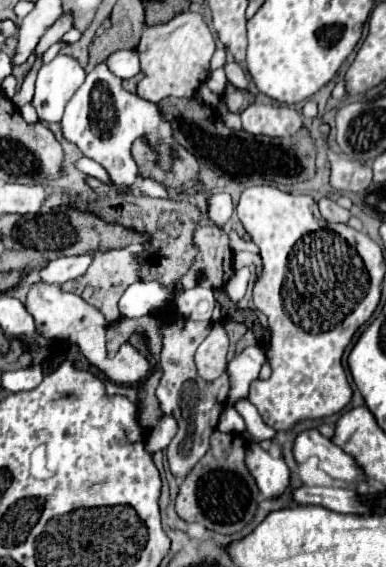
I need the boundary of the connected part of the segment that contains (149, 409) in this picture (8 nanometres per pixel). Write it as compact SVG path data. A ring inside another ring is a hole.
M155 367L155 373L151 373L151 377L143 383L143 391L141 391L141 425L147 429L153 429L157 421L163 417L159 409L159 401L155 397L159 379L161 379L161 369Z

